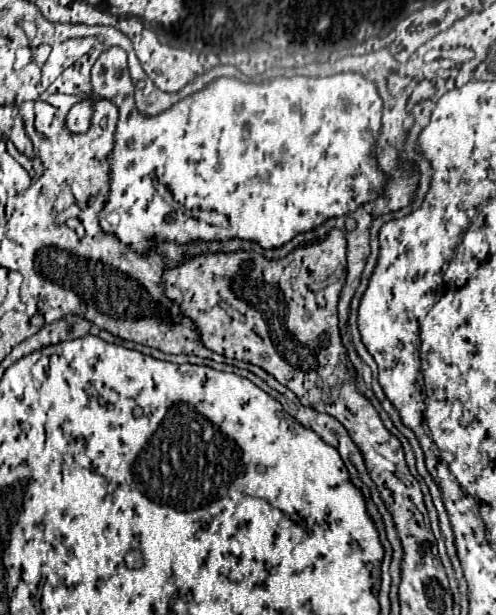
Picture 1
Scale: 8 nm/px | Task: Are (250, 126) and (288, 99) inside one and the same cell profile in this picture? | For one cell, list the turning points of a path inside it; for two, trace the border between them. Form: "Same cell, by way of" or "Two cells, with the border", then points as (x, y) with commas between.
Same cell, by way of (269, 113)

